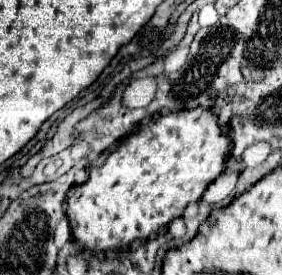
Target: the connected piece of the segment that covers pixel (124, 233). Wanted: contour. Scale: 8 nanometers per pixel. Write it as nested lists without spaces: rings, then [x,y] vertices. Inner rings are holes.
[[[196,107],[162,115],[90,167],[88,179],[68,199],[74,239],[84,249],[108,251],[128,247],[136,239],[168,227],[188,203],[200,201],[206,187],[226,169],[232,139],[212,109]]]

